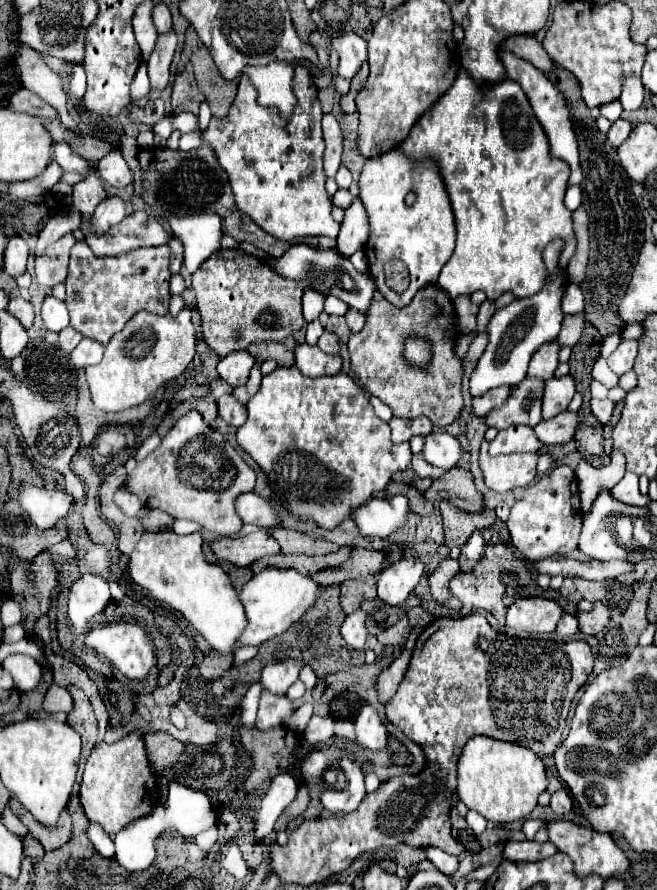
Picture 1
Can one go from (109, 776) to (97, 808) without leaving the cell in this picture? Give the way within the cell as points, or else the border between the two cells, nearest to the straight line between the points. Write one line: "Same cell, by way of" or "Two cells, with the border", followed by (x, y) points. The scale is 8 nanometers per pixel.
Same cell, by way of (102, 792)

